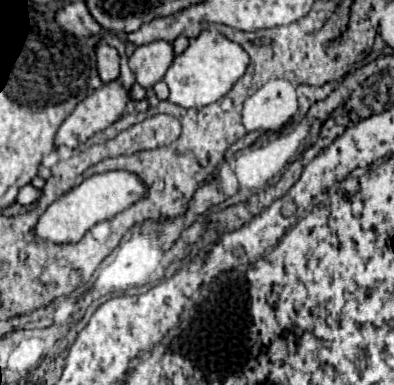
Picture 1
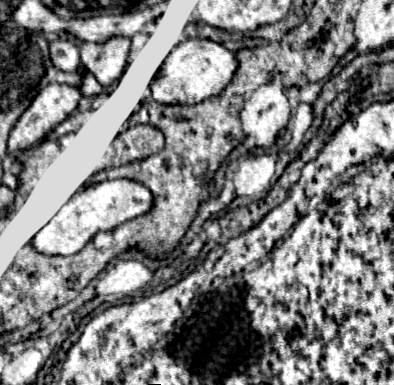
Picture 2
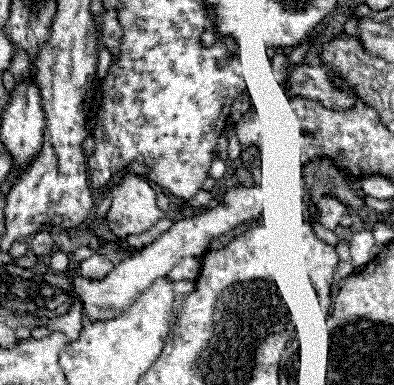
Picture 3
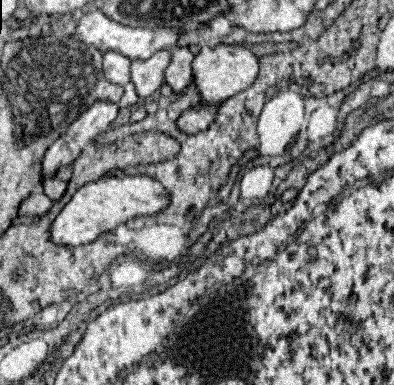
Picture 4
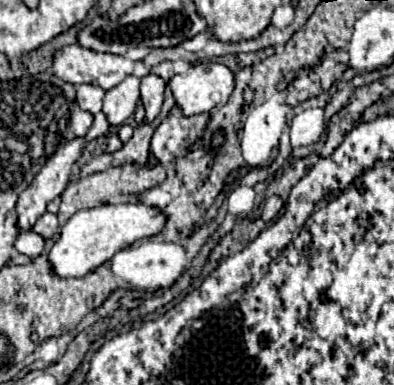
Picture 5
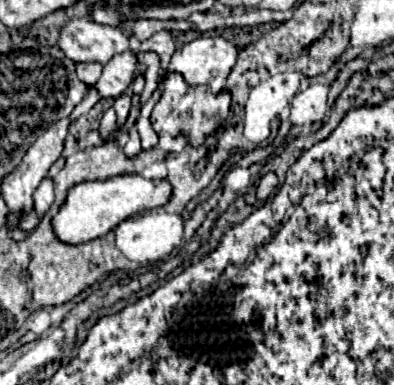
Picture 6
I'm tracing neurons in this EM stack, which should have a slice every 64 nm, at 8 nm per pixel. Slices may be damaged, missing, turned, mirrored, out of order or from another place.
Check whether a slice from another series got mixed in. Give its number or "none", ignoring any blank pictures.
3

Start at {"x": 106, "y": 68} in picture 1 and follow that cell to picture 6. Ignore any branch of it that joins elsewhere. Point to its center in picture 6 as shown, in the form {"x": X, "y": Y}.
{"x": 90, "y": 73}

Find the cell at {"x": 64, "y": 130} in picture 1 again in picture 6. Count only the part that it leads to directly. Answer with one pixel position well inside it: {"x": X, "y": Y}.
{"x": 19, "y": 185}

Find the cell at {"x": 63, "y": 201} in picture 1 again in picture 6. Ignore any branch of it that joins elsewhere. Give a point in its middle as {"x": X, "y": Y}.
{"x": 92, "y": 209}

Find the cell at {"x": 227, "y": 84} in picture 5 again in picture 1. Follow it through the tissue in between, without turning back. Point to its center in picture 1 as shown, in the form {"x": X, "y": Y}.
{"x": 213, "y": 65}

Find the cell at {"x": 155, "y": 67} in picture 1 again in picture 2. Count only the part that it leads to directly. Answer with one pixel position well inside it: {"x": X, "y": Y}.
{"x": 106, "y": 62}

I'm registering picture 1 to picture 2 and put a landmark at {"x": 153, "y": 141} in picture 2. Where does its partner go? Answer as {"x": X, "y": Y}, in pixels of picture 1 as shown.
{"x": 169, "y": 137}

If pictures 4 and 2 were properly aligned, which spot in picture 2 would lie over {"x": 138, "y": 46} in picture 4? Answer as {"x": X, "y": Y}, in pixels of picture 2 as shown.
{"x": 91, "y": 35}

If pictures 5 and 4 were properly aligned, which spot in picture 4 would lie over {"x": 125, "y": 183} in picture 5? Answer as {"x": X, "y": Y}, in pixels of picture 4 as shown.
{"x": 144, "y": 158}

